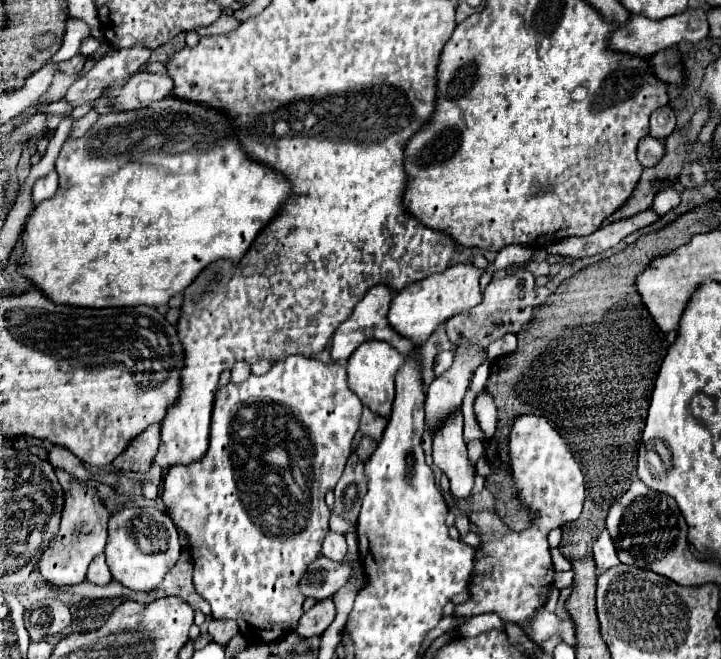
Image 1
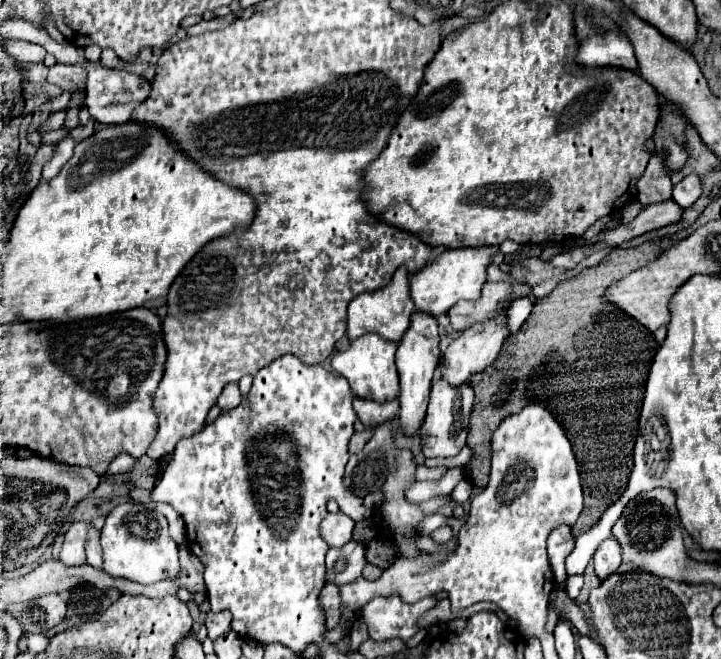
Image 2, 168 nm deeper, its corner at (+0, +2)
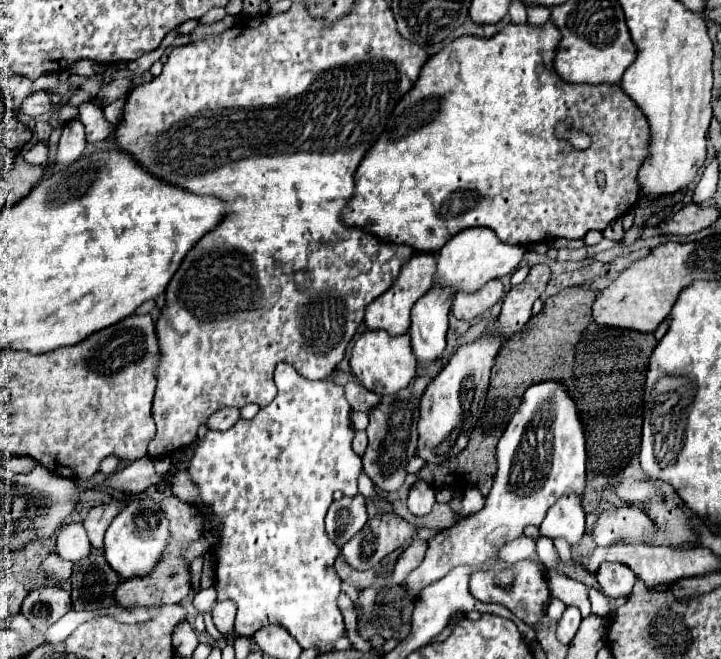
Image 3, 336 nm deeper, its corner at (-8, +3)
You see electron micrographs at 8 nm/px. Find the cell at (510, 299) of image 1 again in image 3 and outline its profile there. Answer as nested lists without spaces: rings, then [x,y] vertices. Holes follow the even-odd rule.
[[[498,279],[488,281],[482,289],[474,291],[474,293],[466,293],[466,291],[456,293],[454,303],[452,303],[452,315],[456,319],[472,321],[478,315],[486,313],[502,297],[504,297],[504,285]]]

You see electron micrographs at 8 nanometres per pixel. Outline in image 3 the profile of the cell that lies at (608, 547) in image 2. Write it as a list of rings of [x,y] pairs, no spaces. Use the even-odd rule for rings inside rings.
[[[602,563],[596,579],[600,583],[602,593],[612,599],[628,597],[636,583],[632,569],[626,569],[626,565],[622,563]]]

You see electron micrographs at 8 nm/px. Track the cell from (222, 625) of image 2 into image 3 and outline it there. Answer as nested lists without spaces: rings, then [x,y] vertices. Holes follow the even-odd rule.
[[[224,601],[224,603],[216,603],[212,607],[212,621],[216,625],[216,629],[226,635],[234,629],[234,617],[236,617],[236,609],[232,601]]]

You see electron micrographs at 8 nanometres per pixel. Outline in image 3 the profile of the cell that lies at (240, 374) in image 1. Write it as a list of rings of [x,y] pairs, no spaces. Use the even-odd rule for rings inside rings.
[[[226,407],[226,409],[220,409],[220,411],[212,413],[212,415],[208,417],[206,425],[208,425],[208,429],[214,429],[214,431],[226,431],[226,429],[230,429],[238,419],[240,419],[240,409],[230,409],[230,407]]]

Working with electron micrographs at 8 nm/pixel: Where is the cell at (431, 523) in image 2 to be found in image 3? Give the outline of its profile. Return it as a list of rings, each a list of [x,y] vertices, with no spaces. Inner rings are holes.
[[[396,513],[376,515],[342,547],[342,555],[346,563],[358,571],[376,569],[386,555],[412,539],[414,529],[414,525]]]

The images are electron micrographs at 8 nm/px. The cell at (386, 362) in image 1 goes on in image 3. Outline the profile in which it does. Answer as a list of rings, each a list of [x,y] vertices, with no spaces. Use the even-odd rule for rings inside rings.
[[[370,329],[364,331],[352,347],[350,367],[356,379],[372,393],[378,395],[398,393],[398,389],[404,389],[416,375],[416,357],[412,353],[410,335],[406,333],[406,335],[392,337],[386,331],[370,331]]]

